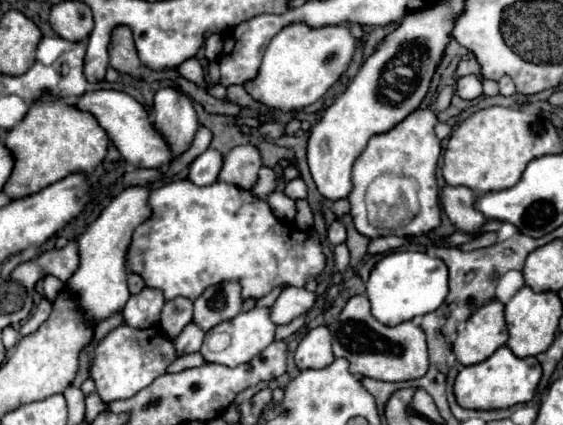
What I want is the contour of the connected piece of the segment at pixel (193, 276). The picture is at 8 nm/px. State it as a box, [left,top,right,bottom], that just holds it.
[126,179,326,301]

